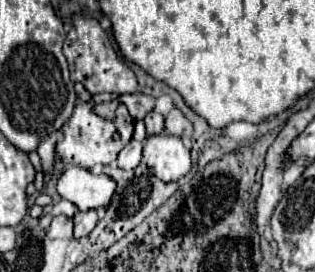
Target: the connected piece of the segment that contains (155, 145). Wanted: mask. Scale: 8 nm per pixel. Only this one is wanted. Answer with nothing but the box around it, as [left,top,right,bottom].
[143,134,191,182]

